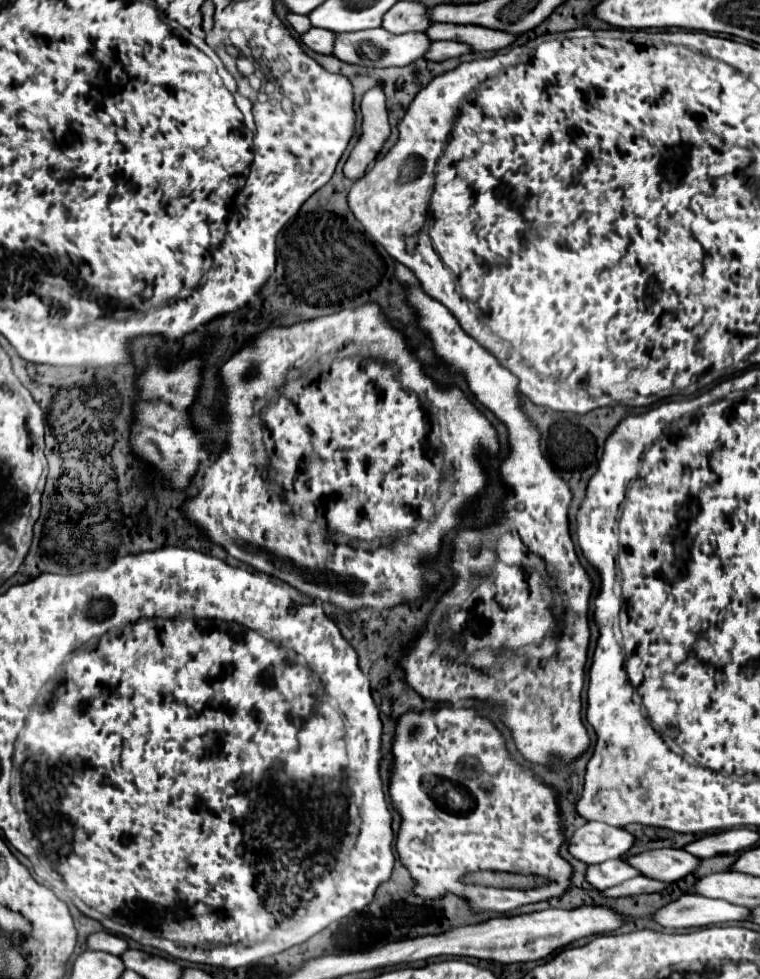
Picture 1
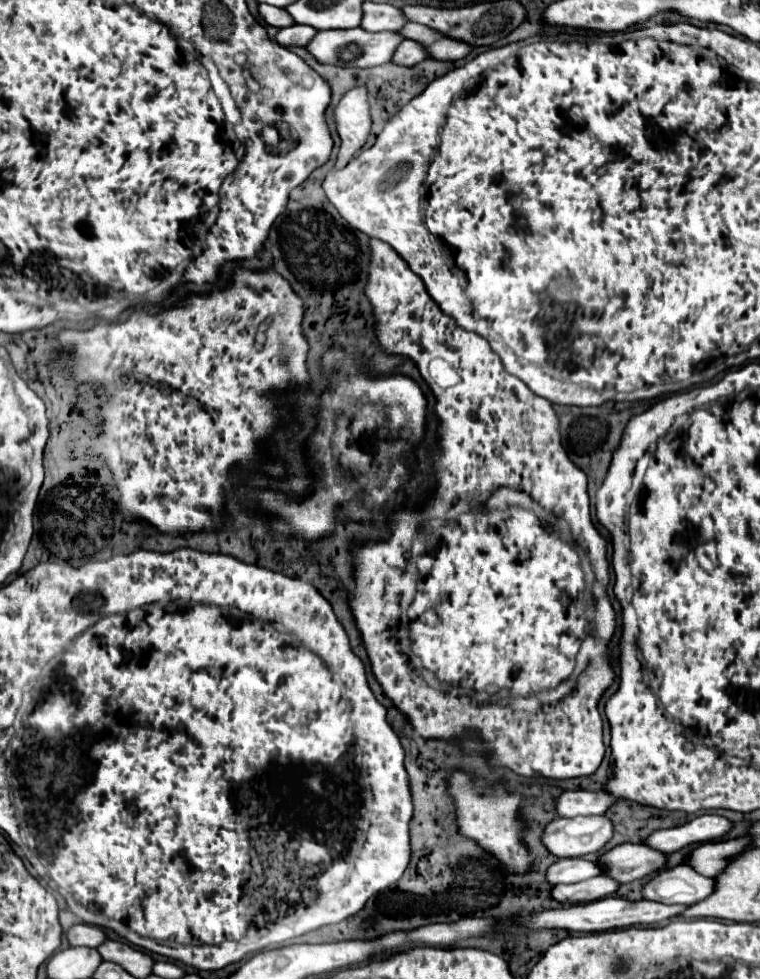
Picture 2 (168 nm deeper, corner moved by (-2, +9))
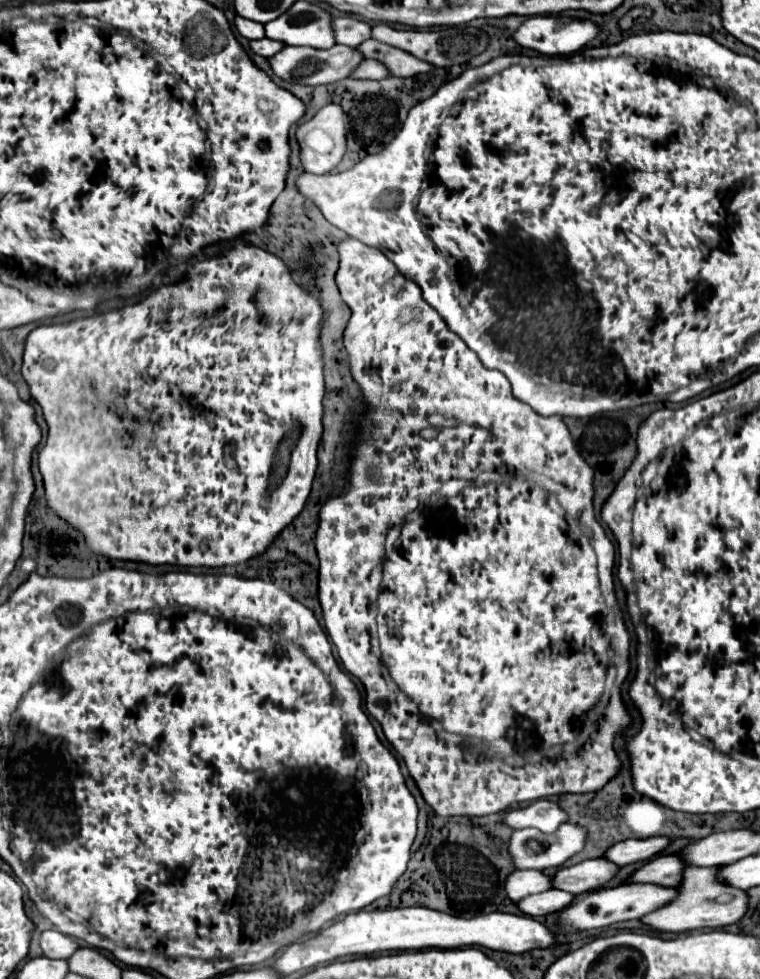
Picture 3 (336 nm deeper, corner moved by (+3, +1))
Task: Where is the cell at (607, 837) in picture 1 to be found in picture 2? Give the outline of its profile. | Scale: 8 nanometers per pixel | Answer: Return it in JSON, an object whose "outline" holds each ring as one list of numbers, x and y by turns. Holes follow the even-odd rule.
{"outline":[[605,815,555,819,547,825,543,843,557,857,585,857,601,851,613,839,613,823]]}

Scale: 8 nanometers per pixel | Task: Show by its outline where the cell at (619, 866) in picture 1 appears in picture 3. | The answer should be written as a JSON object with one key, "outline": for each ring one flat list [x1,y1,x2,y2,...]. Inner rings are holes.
{"outline":[[512,871,506,877,506,895,512,901,520,901,526,895,542,893,550,889,550,877,542,871]]}

